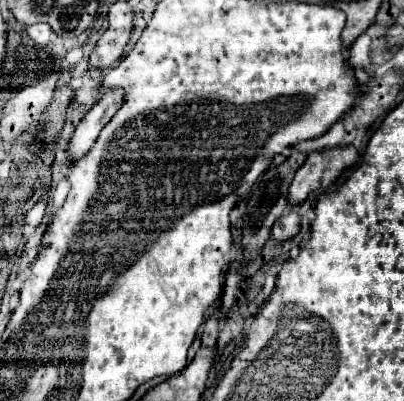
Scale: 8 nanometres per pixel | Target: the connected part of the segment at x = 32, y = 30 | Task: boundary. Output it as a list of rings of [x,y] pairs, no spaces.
[[[35,24],[35,26],[29,26],[27,32],[29,32],[29,36],[31,36],[37,44],[45,46],[45,44],[49,42],[49,36],[51,36],[53,30],[51,30],[47,24]]]

